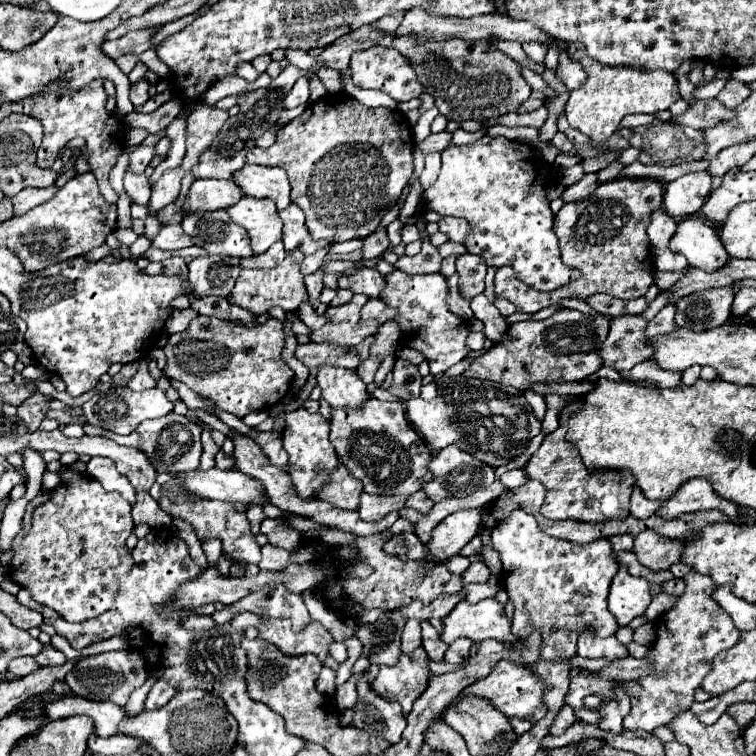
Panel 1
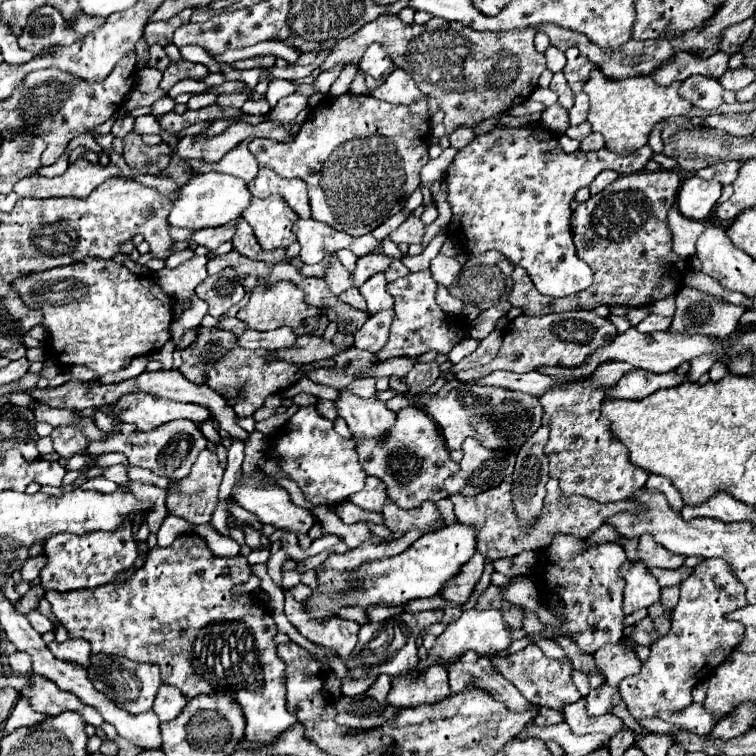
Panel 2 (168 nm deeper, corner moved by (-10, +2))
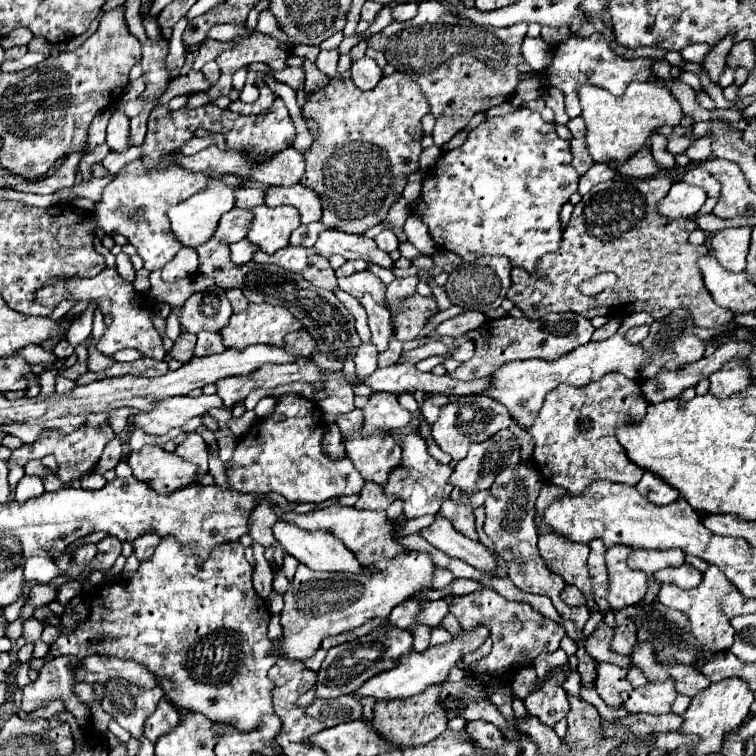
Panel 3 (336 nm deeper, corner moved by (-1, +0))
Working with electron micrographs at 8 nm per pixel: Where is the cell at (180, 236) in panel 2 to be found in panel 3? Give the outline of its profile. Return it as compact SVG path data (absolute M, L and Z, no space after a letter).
M213 238L207 240L205 244L197 246L195 250L199 254L199 272L213 278L217 286L221 286L225 290L239 288L249 298L249 302L269 302L269 304L291 310L291 314L295 314L295 318L299 318L299 322L303 322L303 328L315 338L317 348L327 358L345 360L345 358L355 356L355 348L361 342L355 332L355 326L353 326L355 320L347 312L347 308L335 298L335 294L331 290L317 288L317 286L309 284L307 280L303 280L303 276L283 270L275 264L247 262L247 264L237 266L229 258L229 246L223 246L221 242L215 242Z

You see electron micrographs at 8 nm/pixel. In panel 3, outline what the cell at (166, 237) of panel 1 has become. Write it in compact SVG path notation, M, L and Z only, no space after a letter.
M233 208L227 214L223 214L215 238L221 240L223 244L233 244L245 238L247 232L247 212L241 208Z

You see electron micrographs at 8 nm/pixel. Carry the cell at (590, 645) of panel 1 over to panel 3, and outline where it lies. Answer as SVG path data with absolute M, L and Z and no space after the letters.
M599 662L595 688L607 706L621 706L619 694L623 690L631 690L633 686L627 680L627 668L617 666L617 664L609 664L609 662Z

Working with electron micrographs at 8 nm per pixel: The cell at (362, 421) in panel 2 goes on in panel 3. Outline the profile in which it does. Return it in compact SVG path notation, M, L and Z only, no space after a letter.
M359 426L349 432L343 444L347 458L353 460L361 476L377 484L387 482L387 470L391 470L391 466L401 458L401 446L385 428L377 428L369 434L365 432L365 426Z

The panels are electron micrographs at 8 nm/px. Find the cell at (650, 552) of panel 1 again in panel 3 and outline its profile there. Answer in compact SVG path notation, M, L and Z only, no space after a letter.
M631 550L627 564L635 570L643 570L645 574L655 574L661 568L681 566L685 562L685 554L681 550Z

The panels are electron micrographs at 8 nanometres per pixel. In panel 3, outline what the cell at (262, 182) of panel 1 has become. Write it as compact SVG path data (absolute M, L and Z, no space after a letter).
M301 184L269 186L265 190L265 204L267 206L287 204L287 206L297 208L299 214L301 214L303 224L317 222L321 218L321 202L319 202L319 198L315 198L313 190L307 190Z

